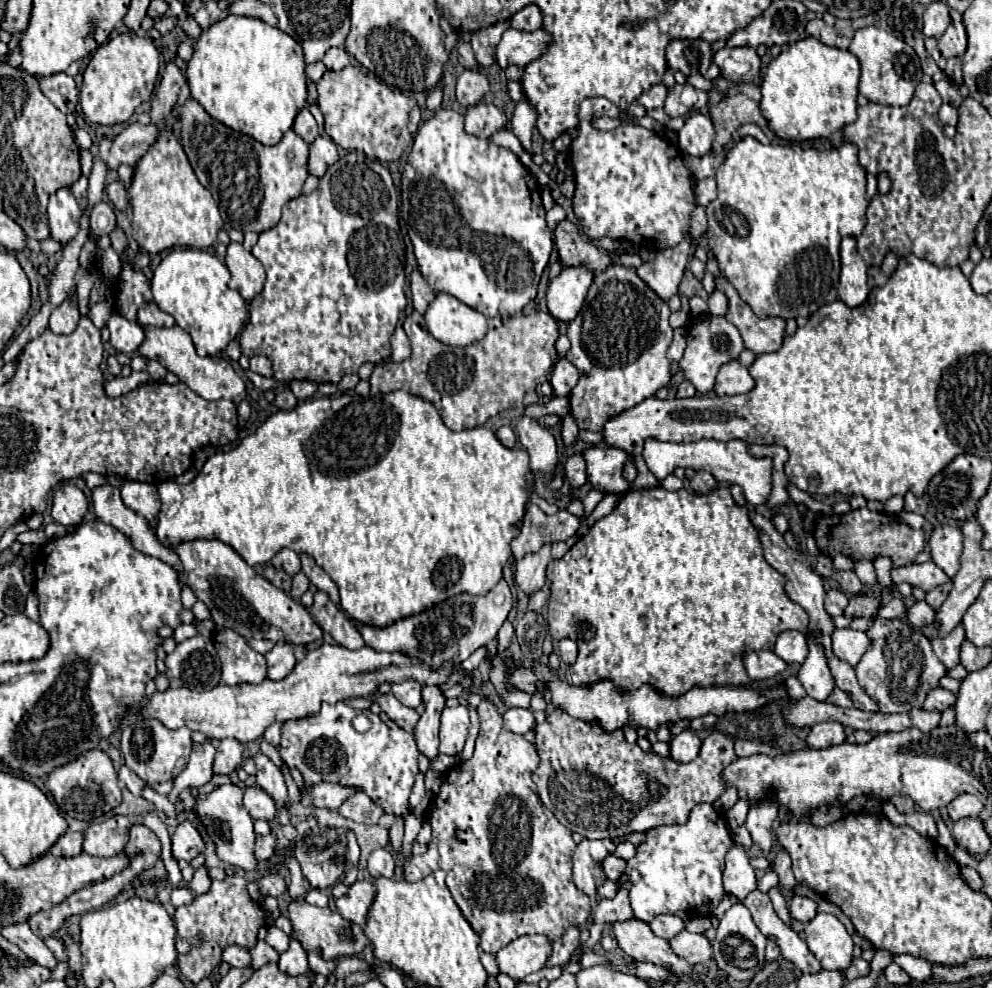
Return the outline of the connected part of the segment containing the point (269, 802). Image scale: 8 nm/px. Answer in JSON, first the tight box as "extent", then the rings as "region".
{"extent":[244,786,276,820],"region":[[[252,786],[252,788],[246,788],[244,792],[244,808],[248,810],[248,814],[254,818],[254,820],[274,820],[276,816],[276,804],[274,800],[258,786]]]}

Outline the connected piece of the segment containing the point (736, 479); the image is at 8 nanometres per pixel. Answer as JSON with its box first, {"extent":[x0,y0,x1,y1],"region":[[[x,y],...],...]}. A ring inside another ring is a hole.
{"extent":[642,438,772,506],"region":[[[648,438],[644,442],[644,452],[642,452],[648,470],[658,478],[664,480],[668,474],[674,472],[676,466],[682,468],[692,468],[692,470],[706,470],[714,474],[718,482],[728,482],[728,484],[738,484],[744,490],[746,502],[752,506],[764,504],[770,496],[772,490],[772,460],[768,458],[754,458],[748,452],[748,444],[744,440],[728,440],[728,442],[718,442],[718,440],[700,440],[700,442],[660,442],[654,438]]]}

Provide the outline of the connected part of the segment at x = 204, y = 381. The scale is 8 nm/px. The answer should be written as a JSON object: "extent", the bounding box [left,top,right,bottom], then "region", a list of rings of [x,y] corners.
{"extent":[138,326,246,404],"region":[[[146,326],[144,328],[144,342],[140,344],[138,352],[140,356],[148,360],[158,360],[164,364],[170,372],[174,372],[188,388],[192,388],[196,394],[200,394],[204,400],[220,400],[228,398],[234,404],[240,404],[246,396],[246,386],[242,378],[234,372],[234,368],[222,358],[222,356],[198,356],[192,344],[192,338],[178,326],[174,328],[158,328],[158,326]]]}

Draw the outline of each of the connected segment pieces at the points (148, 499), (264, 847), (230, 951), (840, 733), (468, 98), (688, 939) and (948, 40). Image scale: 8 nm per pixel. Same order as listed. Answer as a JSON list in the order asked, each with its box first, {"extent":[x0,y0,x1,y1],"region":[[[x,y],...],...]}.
[{"extent":[122,480,160,522],"region":[[[126,480],[122,498],[124,498],[124,504],[128,504],[128,508],[132,508],[134,512],[140,512],[144,518],[150,518],[150,522],[152,522],[152,516],[160,512],[160,498],[156,496],[154,484]]]},{"extent":[254,834,276,864],"region":[[[268,834],[268,836],[256,836],[256,844],[254,844],[254,856],[260,864],[268,862],[274,856],[276,850],[276,836]]]},{"extent":[222,946,252,968],"region":[[[228,946],[222,954],[222,960],[226,960],[230,966],[236,966],[236,968],[246,968],[250,966],[252,962],[252,956],[250,956],[250,950],[244,948],[244,946]]]},{"extent":[806,722,844,748],"region":[[[824,722],[814,724],[810,728],[810,734],[806,736],[806,742],[810,748],[830,748],[834,744],[844,742],[844,726],[836,722]]]},{"extent":[456,70,490,108],"region":[[[464,70],[460,74],[458,84],[456,84],[456,98],[460,106],[468,108],[468,106],[478,104],[488,92],[490,92],[490,82],[482,72]]]},{"extent":[670,932,712,964],"region":[[[680,932],[680,936],[670,940],[672,950],[678,956],[684,956],[692,964],[706,964],[712,960],[712,942],[704,934],[690,934],[690,932]]]},{"extent":[938,10,966,58],"region":[[[950,10],[952,24],[948,26],[948,32],[938,40],[938,50],[942,52],[942,58],[958,56],[962,58],[966,52],[966,30],[962,24],[962,14],[956,10]]]}]

